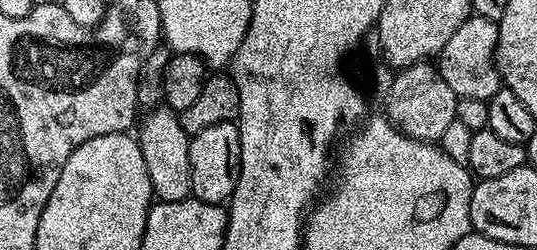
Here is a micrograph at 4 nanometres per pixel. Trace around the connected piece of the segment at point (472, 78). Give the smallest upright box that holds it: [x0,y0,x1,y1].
[437,17,501,100]

